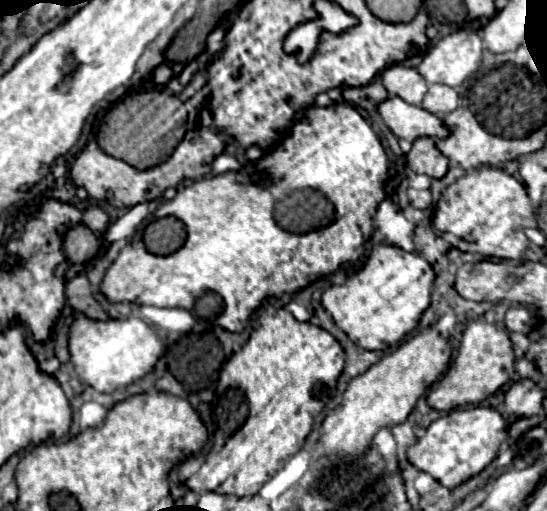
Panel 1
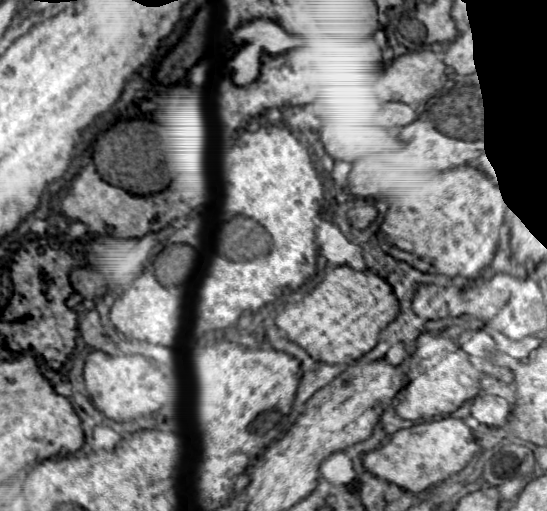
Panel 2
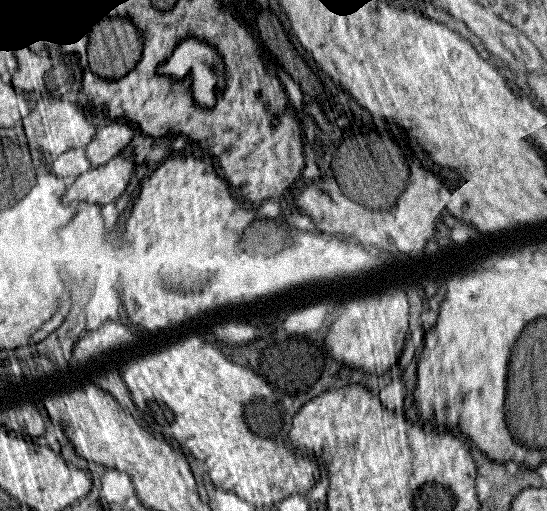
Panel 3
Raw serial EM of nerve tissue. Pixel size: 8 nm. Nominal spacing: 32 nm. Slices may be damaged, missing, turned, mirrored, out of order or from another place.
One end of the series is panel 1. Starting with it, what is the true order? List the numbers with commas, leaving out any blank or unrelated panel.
1, 2, 3

